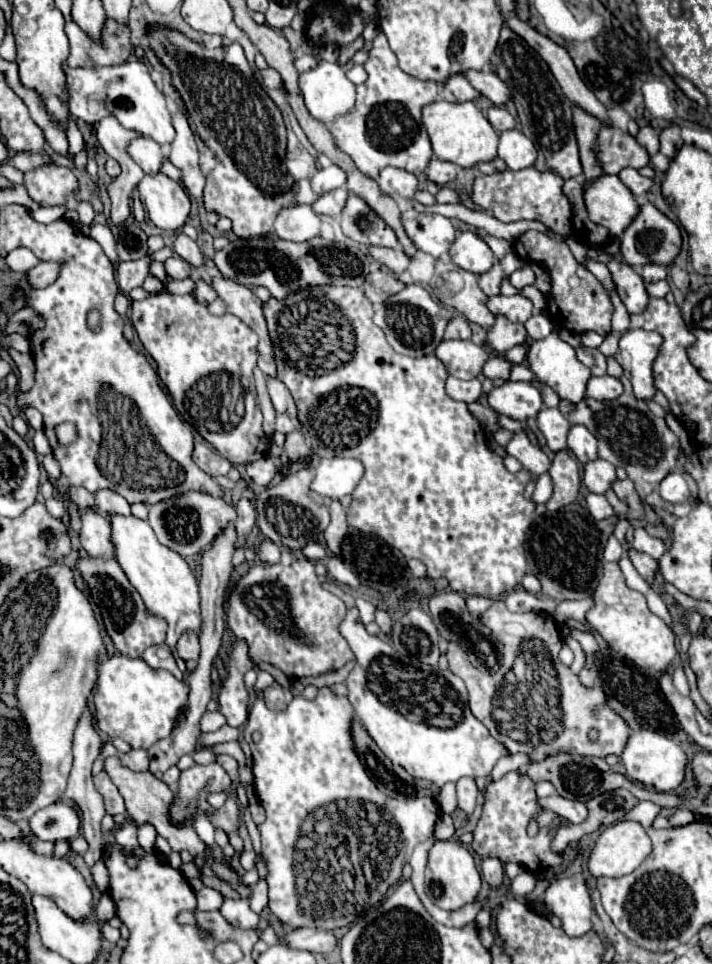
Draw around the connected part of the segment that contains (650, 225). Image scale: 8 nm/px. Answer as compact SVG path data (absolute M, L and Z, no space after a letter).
M646 202L646 204L640 206L640 212L630 222L630 226L624 230L624 234L620 236L620 242L622 242L620 252L626 260L626 264L630 264L632 268L638 268L638 266L644 266L644 264L650 264L650 262L668 266L680 252L682 236L680 236L678 226L668 216L664 216L654 204Z

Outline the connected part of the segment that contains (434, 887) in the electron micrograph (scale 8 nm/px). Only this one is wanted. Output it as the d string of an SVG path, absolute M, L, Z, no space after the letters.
M436 840L428 852L426 864L426 896L434 900L444 910L458 910L460 906L472 902L480 892L480 874L476 870L472 854L458 840Z

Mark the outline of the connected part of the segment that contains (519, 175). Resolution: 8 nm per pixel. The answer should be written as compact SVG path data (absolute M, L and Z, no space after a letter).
M534 166L512 172L494 172L494 174L482 174L474 178L472 184L472 202L488 212L494 214L494 218L502 222L516 222L516 220L538 220L546 224L550 230L562 236L570 236L570 204L568 198L562 194L562 178L558 178L554 172L538 172Z

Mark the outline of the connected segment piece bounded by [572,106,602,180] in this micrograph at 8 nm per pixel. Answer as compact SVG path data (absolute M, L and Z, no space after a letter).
M572 106L572 122L574 122L578 148L580 148L580 160L582 160L584 176L586 176L586 180L592 180L592 178L602 174L602 168L598 166L596 154L594 154L594 138L598 134L602 122L596 116L582 110L580 106Z

